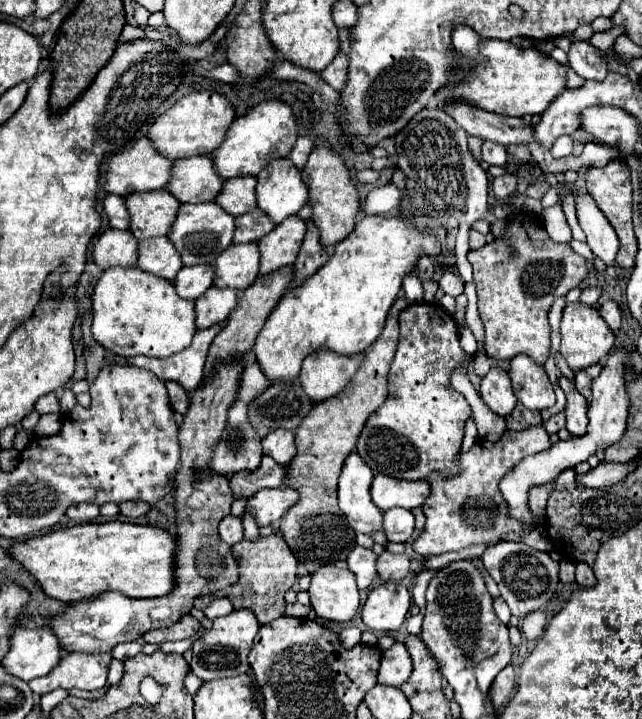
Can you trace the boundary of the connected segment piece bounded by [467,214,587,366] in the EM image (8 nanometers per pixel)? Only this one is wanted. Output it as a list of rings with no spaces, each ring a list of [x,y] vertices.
[[[517,214],[511,220],[505,238],[493,240],[479,250],[469,250],[467,260],[473,266],[479,316],[485,326],[483,348],[487,356],[511,360],[517,354],[527,354],[543,366],[549,356],[551,332],[547,312],[559,296],[565,296],[587,278],[585,258],[569,244],[553,242],[535,218]]]

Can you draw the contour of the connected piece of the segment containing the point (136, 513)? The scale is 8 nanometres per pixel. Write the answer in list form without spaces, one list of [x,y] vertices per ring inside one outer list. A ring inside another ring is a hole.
[[[123,502],[119,504],[119,508],[121,508],[121,514],[129,518],[145,518],[147,512],[151,510],[151,506],[145,502]]]

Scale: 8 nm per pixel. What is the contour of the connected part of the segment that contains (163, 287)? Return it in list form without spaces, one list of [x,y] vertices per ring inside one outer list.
[[[109,268],[99,278],[93,296],[93,338],[107,350],[131,358],[131,356],[151,356],[169,358],[191,344],[195,334],[195,308],[193,302],[179,298],[175,286],[169,280],[157,278],[133,268]]]

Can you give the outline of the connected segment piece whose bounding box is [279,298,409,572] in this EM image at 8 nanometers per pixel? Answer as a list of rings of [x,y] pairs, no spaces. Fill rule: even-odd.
[[[405,298],[395,300],[387,316],[385,330],[375,340],[375,344],[365,352],[365,360],[357,374],[353,376],[353,380],[337,396],[319,402],[295,430],[297,458],[289,462],[287,486],[299,492],[299,502],[295,502],[281,518],[279,532],[283,534],[291,552],[297,556],[301,564],[309,568],[309,572],[315,572],[325,564],[345,560],[349,552],[355,548],[355,530],[349,526],[345,514],[341,514],[337,506],[337,480],[347,454],[355,450],[357,438],[369,414],[375,412],[375,408],[379,408],[385,402],[387,372],[399,342],[399,314],[407,306],[409,302]]]

